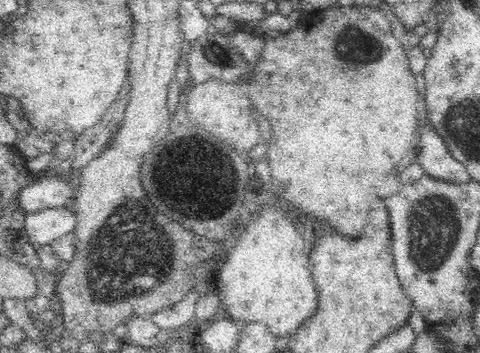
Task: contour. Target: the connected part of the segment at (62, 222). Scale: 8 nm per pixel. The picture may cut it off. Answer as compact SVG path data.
M65 205L28 213L20 233L27 243L43 247L73 232L75 225L77 225L77 214Z

